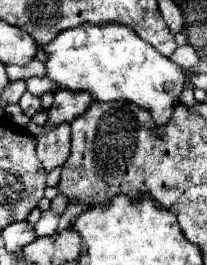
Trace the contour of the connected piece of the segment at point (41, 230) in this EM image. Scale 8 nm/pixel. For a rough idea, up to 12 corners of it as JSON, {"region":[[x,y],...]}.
{"region":[[52,210],[42,212],[36,222],[38,236],[58,232],[60,216]]}

